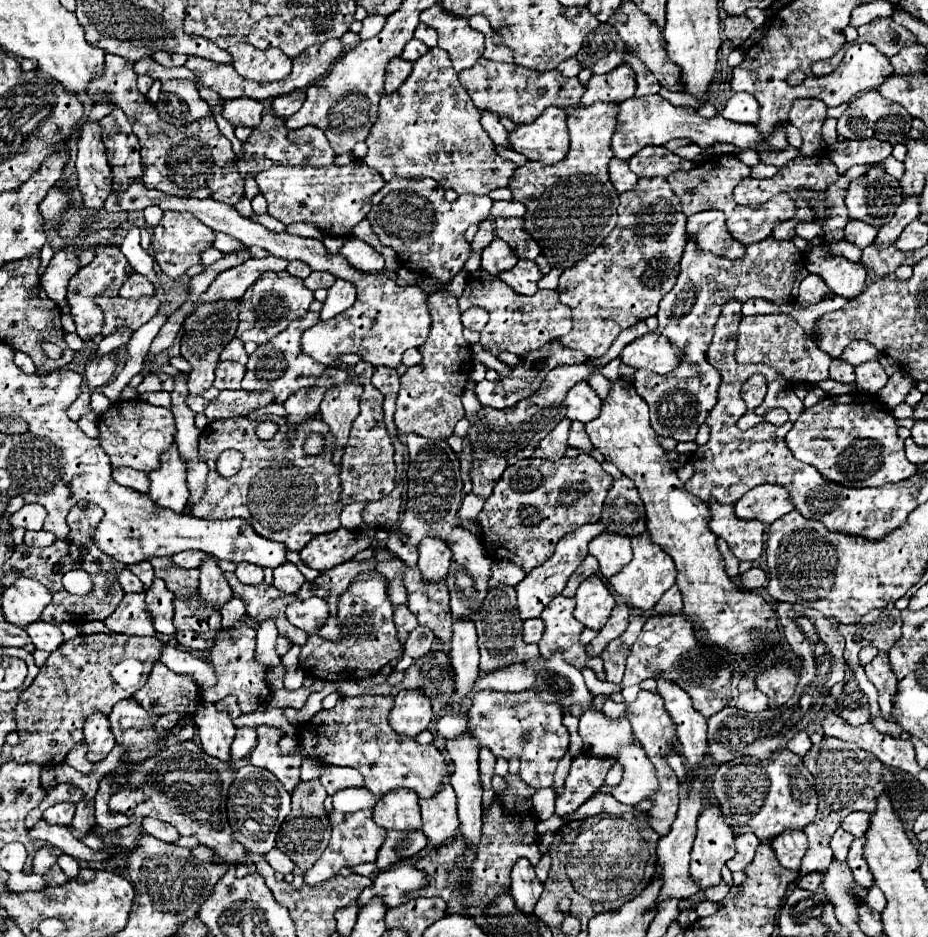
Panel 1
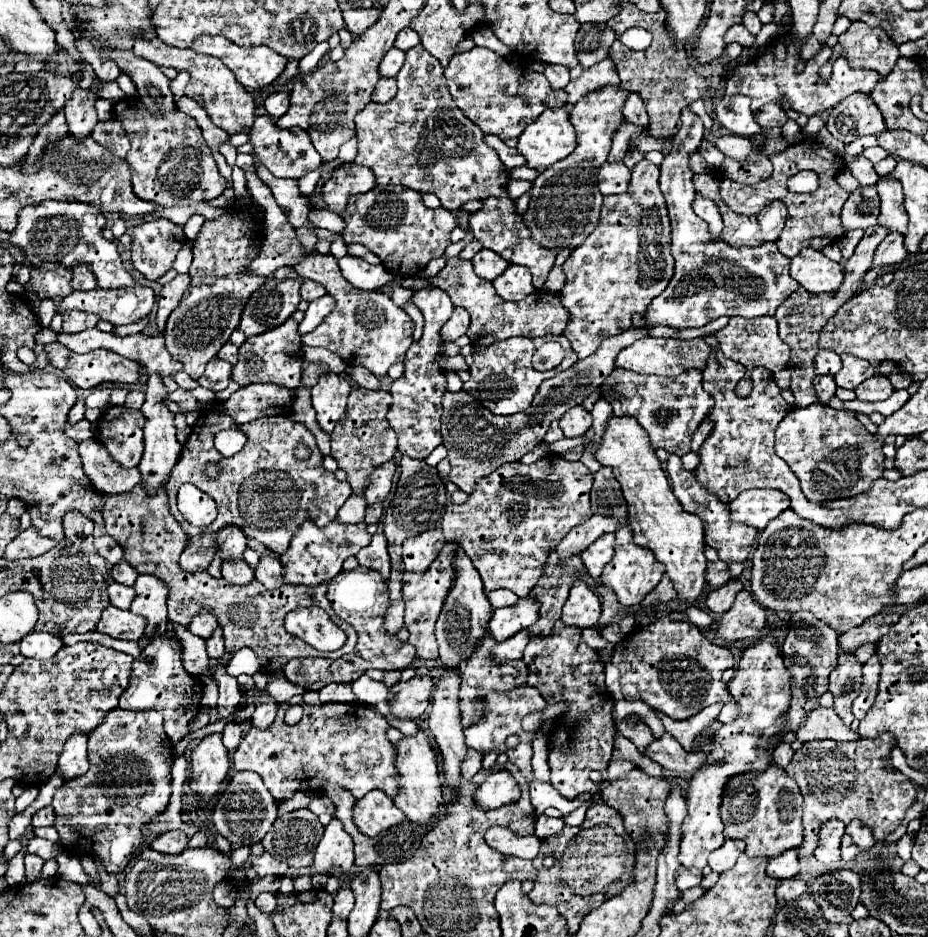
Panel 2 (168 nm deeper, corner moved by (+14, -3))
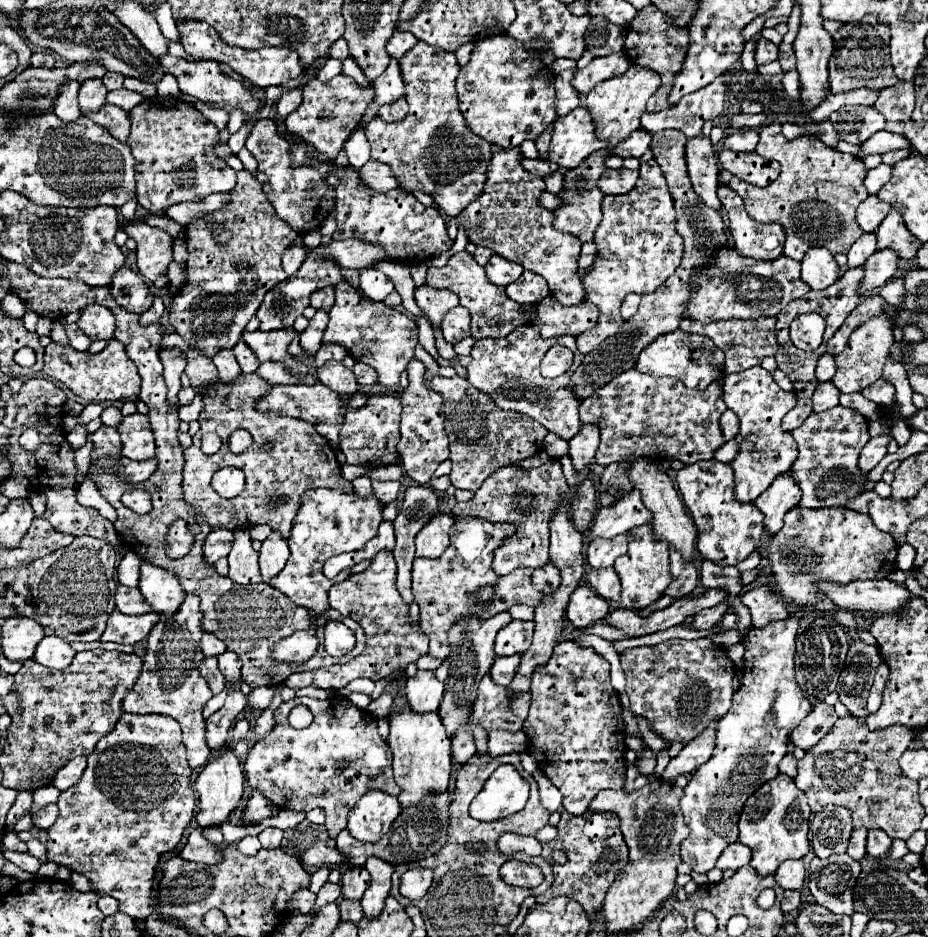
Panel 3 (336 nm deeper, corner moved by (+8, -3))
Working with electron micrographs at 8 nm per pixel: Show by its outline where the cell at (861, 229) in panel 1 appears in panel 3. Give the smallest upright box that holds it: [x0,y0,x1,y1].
[848,234,876,268]

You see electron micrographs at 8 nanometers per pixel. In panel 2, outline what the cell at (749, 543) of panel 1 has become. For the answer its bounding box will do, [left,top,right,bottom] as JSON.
[666,454,756,564]

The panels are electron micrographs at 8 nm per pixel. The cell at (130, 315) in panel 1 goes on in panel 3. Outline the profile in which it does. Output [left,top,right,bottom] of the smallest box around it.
[110,266,154,314]

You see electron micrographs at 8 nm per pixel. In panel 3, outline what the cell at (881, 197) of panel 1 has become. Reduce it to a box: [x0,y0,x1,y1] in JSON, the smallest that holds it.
[856,196,890,232]

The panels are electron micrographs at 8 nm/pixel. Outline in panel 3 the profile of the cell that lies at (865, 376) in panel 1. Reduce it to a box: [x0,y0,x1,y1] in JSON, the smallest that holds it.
[832,316,894,394]

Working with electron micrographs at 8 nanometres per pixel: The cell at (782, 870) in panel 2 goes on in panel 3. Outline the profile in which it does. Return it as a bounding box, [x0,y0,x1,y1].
[774,860,806,890]

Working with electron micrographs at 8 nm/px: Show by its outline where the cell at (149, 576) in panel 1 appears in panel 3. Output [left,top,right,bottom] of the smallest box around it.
[118,550,140,586]

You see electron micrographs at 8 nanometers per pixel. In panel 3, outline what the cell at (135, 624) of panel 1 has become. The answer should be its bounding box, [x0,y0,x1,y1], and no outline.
[102,610,158,644]

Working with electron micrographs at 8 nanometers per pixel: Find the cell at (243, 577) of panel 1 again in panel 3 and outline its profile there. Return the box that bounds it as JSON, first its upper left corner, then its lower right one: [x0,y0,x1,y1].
[228,528,262,584]

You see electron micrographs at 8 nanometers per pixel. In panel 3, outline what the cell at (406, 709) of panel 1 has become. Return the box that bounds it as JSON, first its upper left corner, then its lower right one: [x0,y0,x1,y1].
[406,670,444,712]

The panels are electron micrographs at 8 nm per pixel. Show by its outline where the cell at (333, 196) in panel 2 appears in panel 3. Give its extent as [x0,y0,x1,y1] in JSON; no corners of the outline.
[360,160,400,192]

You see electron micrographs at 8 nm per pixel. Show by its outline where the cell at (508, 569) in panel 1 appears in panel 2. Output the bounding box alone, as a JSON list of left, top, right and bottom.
[486,590,518,608]

